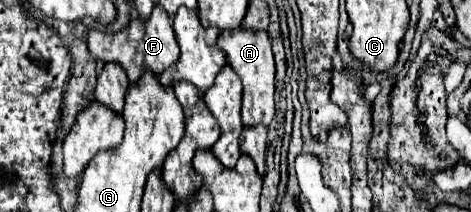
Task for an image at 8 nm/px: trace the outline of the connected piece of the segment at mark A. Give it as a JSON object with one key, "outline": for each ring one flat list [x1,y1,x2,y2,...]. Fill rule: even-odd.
{"outline":[[235,29,235,33,219,33,217,39,219,49,225,51,227,63,235,69,243,83,243,109,241,121,245,127,265,125,269,127,275,115,275,61,271,53,271,43,267,31,263,33,247,33,247,29]]}

